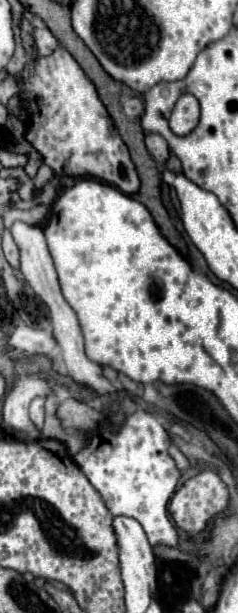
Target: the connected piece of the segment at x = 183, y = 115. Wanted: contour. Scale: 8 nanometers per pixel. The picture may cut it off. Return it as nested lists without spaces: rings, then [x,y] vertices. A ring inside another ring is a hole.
[[[182,93],[180,99],[176,101],[174,117],[170,121],[170,129],[178,137],[184,137],[184,135],[192,133],[192,129],[196,129],[196,121],[200,121],[200,105],[198,105],[198,101],[190,93]]]

